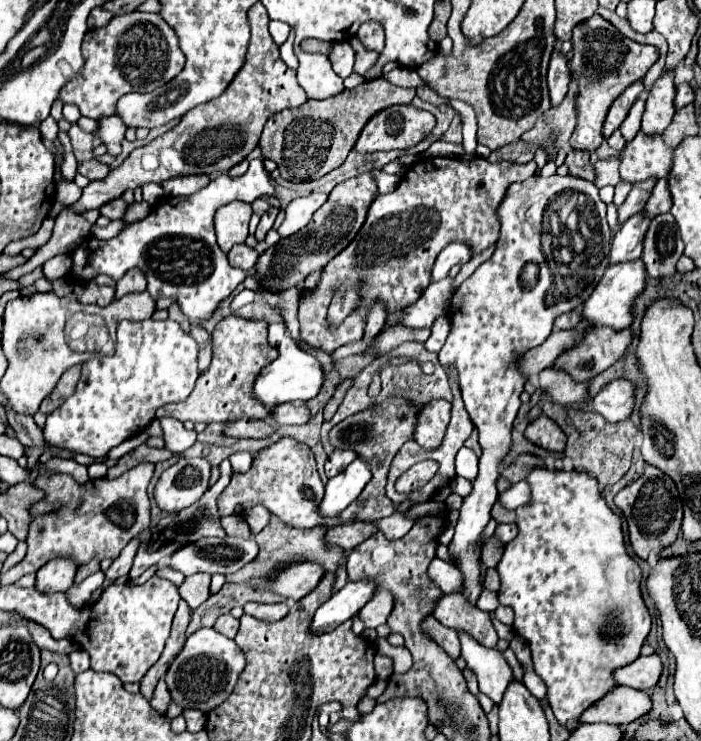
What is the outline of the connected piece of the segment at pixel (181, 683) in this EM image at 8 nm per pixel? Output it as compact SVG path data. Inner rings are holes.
M200 629L186 639L182 653L178 653L166 673L172 701L182 709L200 709L208 713L232 693L240 673L244 671L244 663L244 653L232 639L220 635L214 629Z

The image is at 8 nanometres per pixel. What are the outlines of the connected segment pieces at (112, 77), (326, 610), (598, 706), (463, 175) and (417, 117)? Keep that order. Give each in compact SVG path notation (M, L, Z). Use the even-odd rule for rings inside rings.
M128 13L128 15L114 17L106 27L86 35L86 39L82 43L82 57L84 57L84 79L70 79L60 89L60 99L64 103L78 105L80 113L94 121L116 115L116 103L122 95L150 93L150 91L166 85L182 71L182 65L186 63L186 57L182 57L174 31L166 25L166 21L162 21L162 17L156 17L156 13Z
M348 581L340 591L336 591L314 615L312 631L324 633L336 629L340 623L352 619L358 609L362 609L374 597L372 581Z
M618 687L614 693L602 697L602 701L594 703L588 713L582 715L582 723L612 723L612 725L628 725L652 709L652 699L638 689Z
M436 157L412 165L394 193L378 195L374 199L366 223L354 241L324 267L318 287L300 297L298 319L302 341L310 347L332 353L344 343L362 339L368 311L376 299L386 303L388 313L412 305L430 285L432 265L450 241L468 243L474 253L480 253L498 241L500 219L496 211L508 187L530 179L534 173L534 161L526 165L510 165L506 161L488 163L480 157L470 163L456 157ZM358 279L364 279L366 283L358 285ZM342 283L360 289L362 305L346 317L344 323L330 327L326 313L332 299L332 287Z
M396 105L390 109L384 109L382 113L374 115L366 129L360 133L354 151L358 153L374 153L374 151L392 151L392 149L408 149L420 143L436 125L434 115L414 109L412 105Z

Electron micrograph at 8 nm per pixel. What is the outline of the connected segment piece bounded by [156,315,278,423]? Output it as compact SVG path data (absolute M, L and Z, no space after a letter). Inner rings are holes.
M230 315L222 319L212 333L214 357L206 373L196 381L194 391L182 403L168 403L158 409L156 417L176 417L178 421L192 423L226 423L234 417L270 419L274 407L264 407L256 397L252 397L252 385L260 375L262 367L278 357L278 351L268 343L268 323L262 319L244 319Z

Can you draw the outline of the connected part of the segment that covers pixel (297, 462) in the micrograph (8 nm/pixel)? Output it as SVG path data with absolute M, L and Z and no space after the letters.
M280 439L272 447L266 447L254 457L254 465L248 473L233 473L230 485L218 497L218 509L222 517L240 513L246 505L264 505L270 513L278 515L284 523L294 527L336 527L342 525L340 517L324 517L318 507L324 497L324 483L316 471L314 455L308 445L294 439Z

